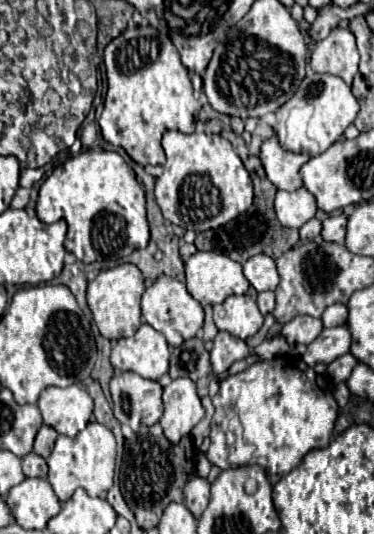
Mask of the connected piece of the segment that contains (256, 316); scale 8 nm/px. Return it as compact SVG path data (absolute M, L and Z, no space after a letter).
M244 294L244 296L230 296L222 304L216 304L214 322L218 330L226 330L236 338L246 340L260 330L260 326L264 324L264 316L260 314L256 300Z

